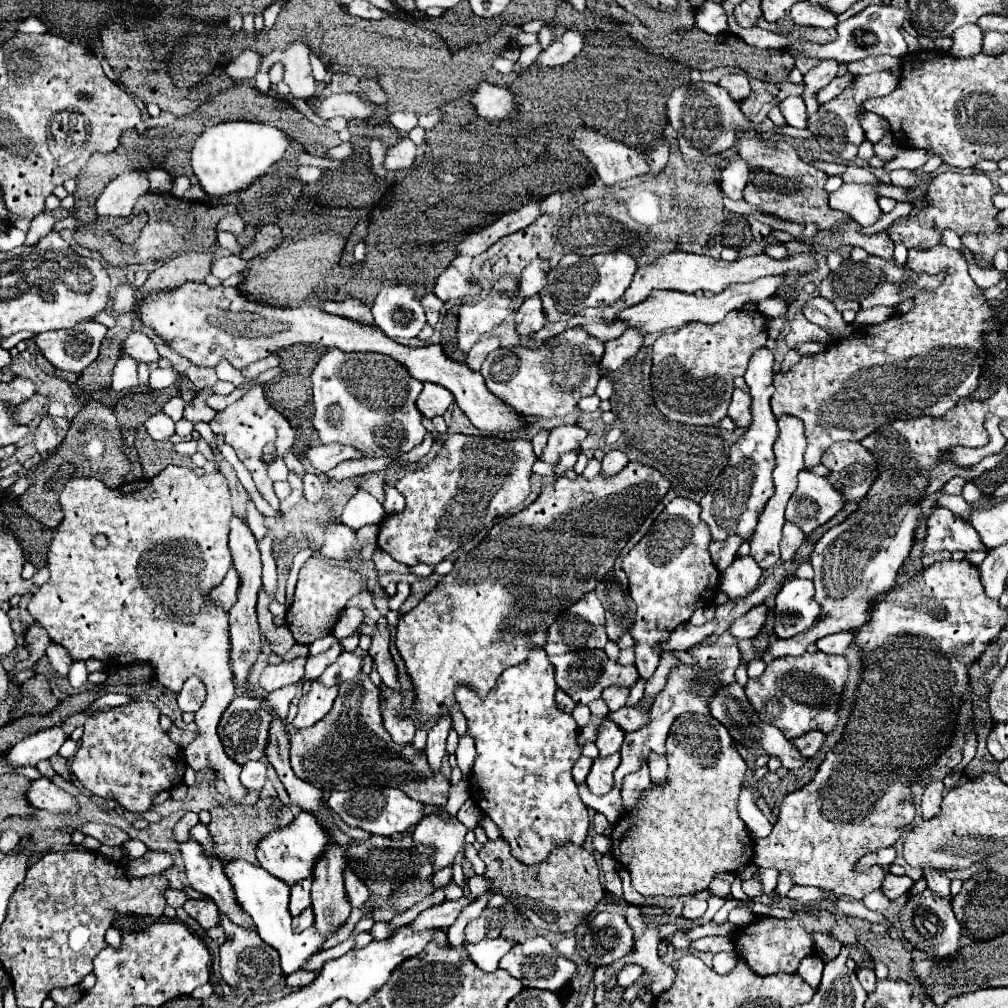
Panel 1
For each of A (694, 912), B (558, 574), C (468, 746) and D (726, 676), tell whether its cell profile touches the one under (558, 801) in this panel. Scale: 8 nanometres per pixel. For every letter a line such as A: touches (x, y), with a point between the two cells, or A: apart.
A: apart
B: touches (496, 681)
C: touches (475, 753)
D: touches (583, 802)

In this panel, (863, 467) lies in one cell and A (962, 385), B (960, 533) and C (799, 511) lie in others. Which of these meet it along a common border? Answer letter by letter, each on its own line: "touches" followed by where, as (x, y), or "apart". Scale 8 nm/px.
A: touches (837, 442)
B: apart
C: touches (836, 488)

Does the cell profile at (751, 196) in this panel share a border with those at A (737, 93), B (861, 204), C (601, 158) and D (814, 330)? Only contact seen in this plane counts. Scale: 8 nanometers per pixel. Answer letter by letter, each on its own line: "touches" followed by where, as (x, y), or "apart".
A: apart
B: touches (838, 210)
C: apart
D: apart

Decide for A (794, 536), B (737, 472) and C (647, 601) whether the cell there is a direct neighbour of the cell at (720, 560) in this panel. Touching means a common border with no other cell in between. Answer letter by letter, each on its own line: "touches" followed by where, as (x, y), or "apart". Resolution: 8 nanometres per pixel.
A: apart
B: touches (729, 537)
C: touches (710, 557)

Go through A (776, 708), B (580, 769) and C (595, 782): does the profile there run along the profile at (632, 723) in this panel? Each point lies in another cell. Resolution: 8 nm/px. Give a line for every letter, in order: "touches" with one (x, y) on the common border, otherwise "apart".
A: apart
B: apart
C: apart

